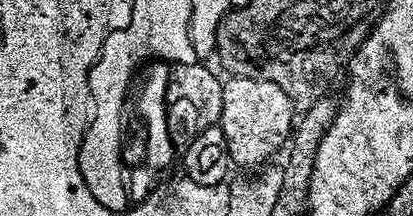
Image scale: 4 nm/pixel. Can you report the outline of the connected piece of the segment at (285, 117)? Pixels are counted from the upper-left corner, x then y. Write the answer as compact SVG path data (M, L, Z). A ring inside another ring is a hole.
M242 76L226 79L223 84L223 114L220 128L227 138L229 158L241 168L264 165L290 139L295 124L295 109L292 102L271 82L252 80Z

